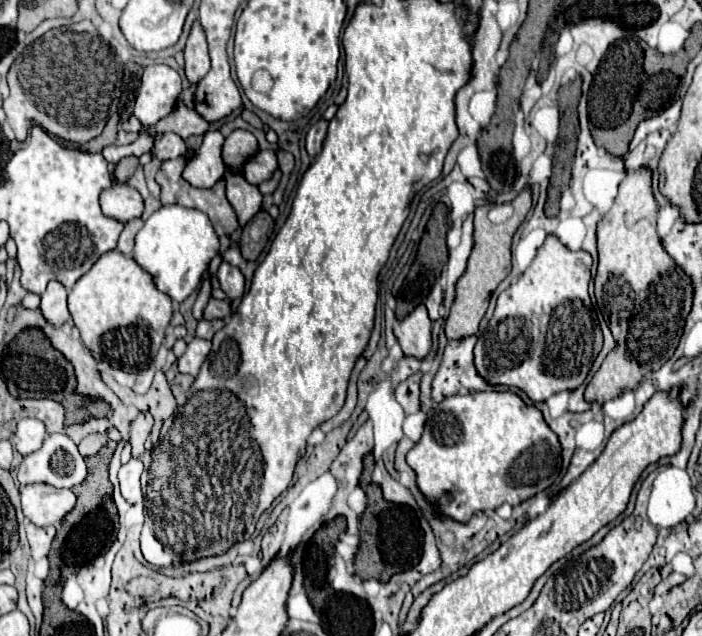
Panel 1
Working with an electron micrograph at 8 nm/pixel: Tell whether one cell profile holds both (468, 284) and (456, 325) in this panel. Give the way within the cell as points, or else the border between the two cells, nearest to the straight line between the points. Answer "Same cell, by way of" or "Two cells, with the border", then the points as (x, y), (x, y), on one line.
Same cell, by way of (471, 306)

